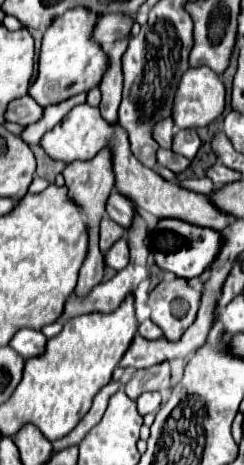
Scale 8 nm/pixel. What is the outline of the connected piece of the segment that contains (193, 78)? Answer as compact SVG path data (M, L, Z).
M190 67L176 89L172 111L178 129L198 129L212 123L224 109L224 85L208 67Z

